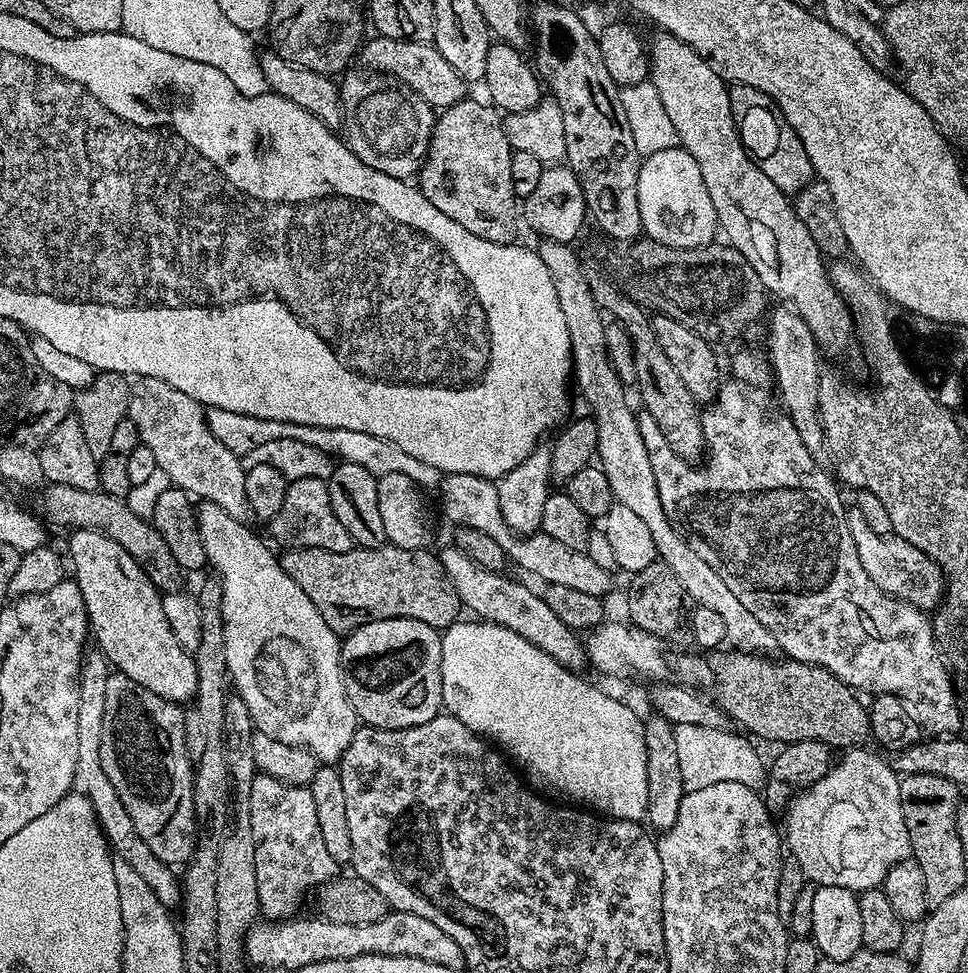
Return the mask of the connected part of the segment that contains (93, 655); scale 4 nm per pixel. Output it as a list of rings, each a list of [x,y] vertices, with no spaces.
[[[92,650],[84,657],[84,665],[80,668],[80,685],[78,686],[78,766],[76,767],[77,789],[81,788],[83,795],[94,806],[96,816],[100,819],[100,828],[108,840],[109,849],[119,859],[130,862],[134,866],[134,871],[148,883],[158,894],[158,902],[170,910],[175,909],[182,900],[182,880],[174,873],[173,865],[164,864],[142,842],[142,837],[138,830],[134,830],[134,821],[130,819],[130,814],[126,814],[126,806],[122,806],[122,798],[118,798],[118,790],[106,778],[106,770],[102,770],[102,718],[106,715],[106,682],[110,675],[110,665],[104,653],[99,650]]]

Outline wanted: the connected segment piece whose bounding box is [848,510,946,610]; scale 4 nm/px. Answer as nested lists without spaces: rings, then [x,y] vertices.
[[[856,510],[848,512],[848,525],[850,538],[854,538],[854,547],[858,550],[858,558],[866,574],[870,574],[870,582],[874,582],[878,590],[902,602],[913,604],[915,608],[932,610],[939,605],[946,591],[944,572],[925,552],[918,550],[918,546],[910,546],[910,542],[906,542],[901,536],[883,536],[870,530]]]

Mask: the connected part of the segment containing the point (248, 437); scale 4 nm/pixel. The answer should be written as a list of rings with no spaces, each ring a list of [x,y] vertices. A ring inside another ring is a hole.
[[[207,409],[208,428],[226,446],[226,450],[234,450],[236,456],[244,456],[250,450],[265,445],[266,442],[277,441],[280,438],[290,438],[291,441],[306,442],[316,446],[326,455],[345,464],[353,464],[356,460],[412,460],[413,456],[406,450],[398,450],[396,444],[388,440],[374,438],[374,434],[362,434],[362,430],[338,430],[337,428],[315,428],[302,426],[294,422],[270,422],[266,418],[250,418],[250,414],[234,414],[234,410]]]

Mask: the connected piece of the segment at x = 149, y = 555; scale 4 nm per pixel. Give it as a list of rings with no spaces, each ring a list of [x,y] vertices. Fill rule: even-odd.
[[[48,484],[45,489],[43,519],[49,525],[57,524],[60,528],[68,528],[67,530],[85,528],[106,534],[106,538],[114,538],[114,542],[118,542],[126,554],[138,561],[150,582],[154,582],[161,593],[174,592],[181,587],[182,569],[178,562],[174,562],[174,554],[170,554],[166,542],[162,542],[162,534],[158,534],[151,522],[138,518],[138,514],[130,510],[127,499],[111,496],[103,490],[74,490],[74,486],[61,484]]]

